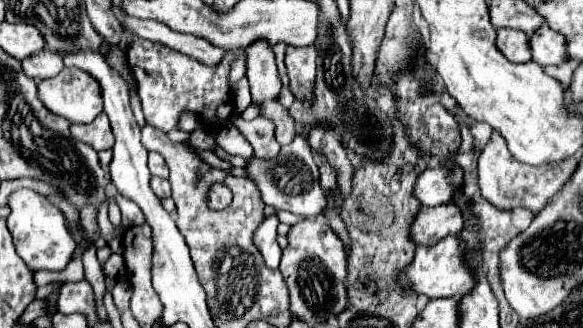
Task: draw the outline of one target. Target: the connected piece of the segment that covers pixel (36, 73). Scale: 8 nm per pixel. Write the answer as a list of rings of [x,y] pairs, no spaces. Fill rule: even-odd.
[[[49,48],[29,56],[23,60],[23,70],[27,76],[35,78],[35,80],[45,80],[45,78],[53,78],[59,70],[63,68],[63,60],[59,54],[53,54]]]

